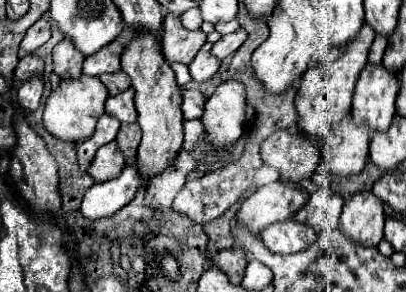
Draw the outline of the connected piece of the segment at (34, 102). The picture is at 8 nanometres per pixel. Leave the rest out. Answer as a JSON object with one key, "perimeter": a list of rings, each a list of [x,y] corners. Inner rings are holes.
{"perimeter":[[[33,75],[31,79],[23,81],[17,89],[17,101],[25,111],[35,111],[39,107],[43,95],[43,79],[39,75]]]}

